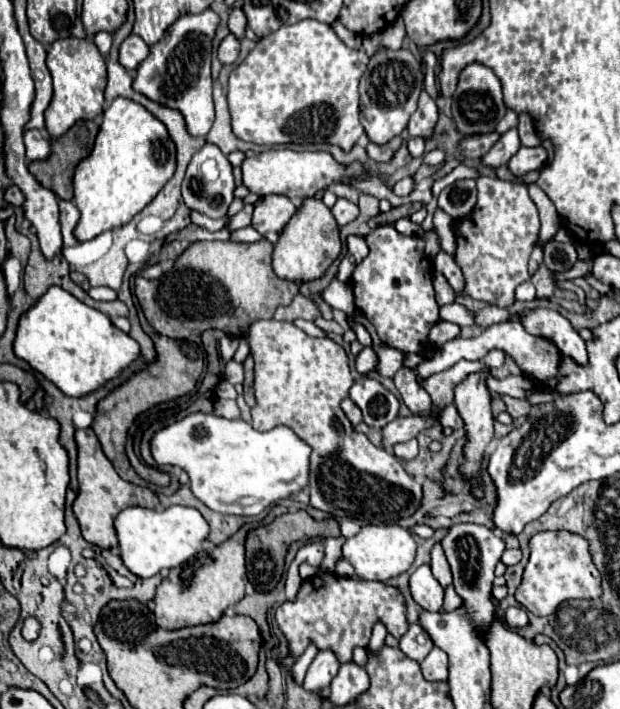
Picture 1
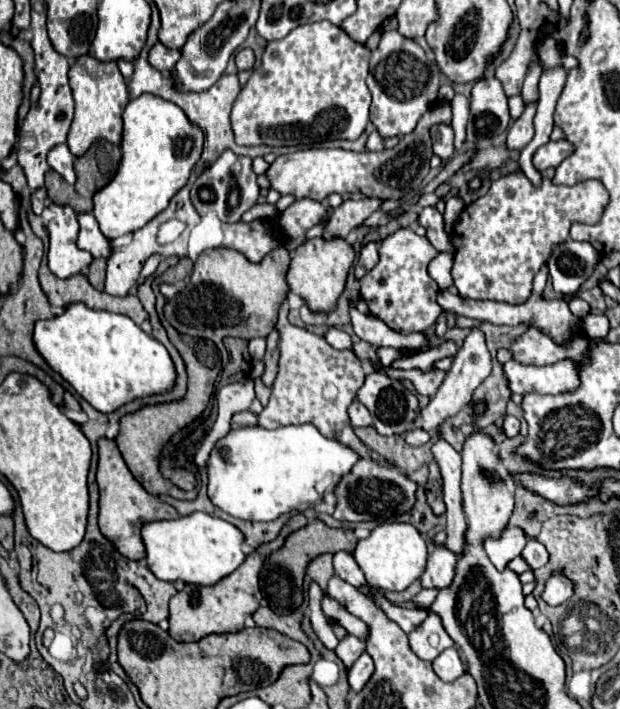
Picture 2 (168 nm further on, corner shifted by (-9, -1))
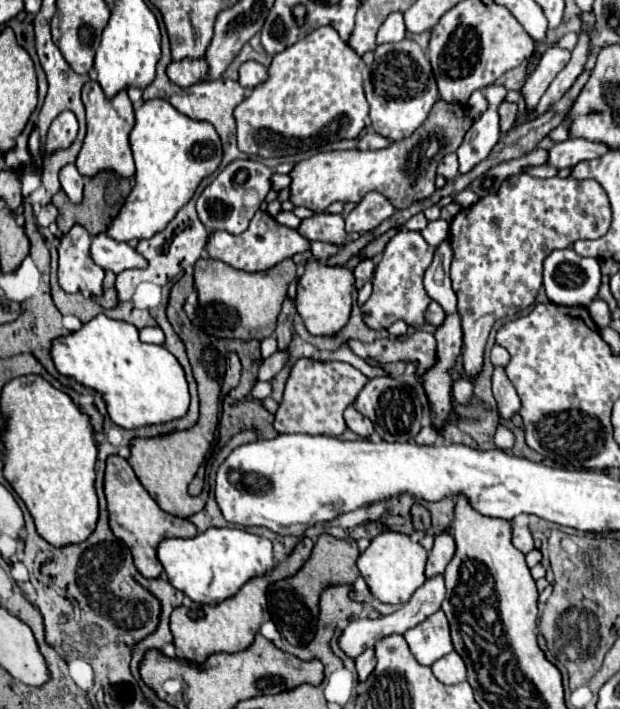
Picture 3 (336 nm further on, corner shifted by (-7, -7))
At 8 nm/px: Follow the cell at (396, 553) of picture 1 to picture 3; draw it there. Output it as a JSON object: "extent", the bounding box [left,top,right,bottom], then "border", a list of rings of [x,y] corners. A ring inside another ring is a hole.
{"extent":[357,532,427,604],"border":[[[381,532],[371,540],[371,546],[359,556],[357,568],[367,582],[371,594],[385,604],[405,604],[413,592],[425,582],[427,550],[401,532]]]}

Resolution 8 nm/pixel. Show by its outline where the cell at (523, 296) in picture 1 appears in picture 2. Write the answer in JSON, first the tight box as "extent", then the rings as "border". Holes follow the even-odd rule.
{"extent":[568,297,590,318],"border":[[[574,297],[568,301],[569,309],[579,318],[585,317],[590,312],[590,306],[584,300]]]}

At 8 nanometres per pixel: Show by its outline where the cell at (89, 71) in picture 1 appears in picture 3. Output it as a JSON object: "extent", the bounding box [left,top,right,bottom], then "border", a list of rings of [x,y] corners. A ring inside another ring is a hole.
{"extent":[75,82,135,180],"border":[[[87,82],[83,86],[83,104],[87,108],[87,136],[75,162],[77,170],[87,178],[93,178],[101,170],[113,170],[131,180],[135,174],[135,164],[129,146],[129,130],[133,130],[135,114],[127,92],[121,92],[107,102],[105,94],[101,94],[101,86],[97,86],[97,82]]]}

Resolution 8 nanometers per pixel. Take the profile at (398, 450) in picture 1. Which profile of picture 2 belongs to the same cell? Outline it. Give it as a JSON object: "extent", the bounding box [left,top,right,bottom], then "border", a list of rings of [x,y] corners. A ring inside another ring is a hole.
{"extent":[405,428,429,446],"border":[[[415,428],[415,430],[409,430],[409,432],[405,434],[405,442],[411,444],[411,446],[423,446],[423,444],[429,442],[429,434],[427,434],[425,430]]]}

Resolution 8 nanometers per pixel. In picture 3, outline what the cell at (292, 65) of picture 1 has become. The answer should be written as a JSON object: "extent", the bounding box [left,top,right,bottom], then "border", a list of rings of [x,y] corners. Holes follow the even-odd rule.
{"extent":[235,26,369,158],"border":[[[331,26],[307,34],[273,58],[269,78],[235,108],[239,150],[261,158],[279,158],[335,140],[357,138],[369,116],[363,92],[365,70],[361,56]]]}

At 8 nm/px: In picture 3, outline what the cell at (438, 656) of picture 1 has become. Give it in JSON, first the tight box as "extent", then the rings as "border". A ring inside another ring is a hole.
{"extent":[431,652,467,684],"border":[[[457,652],[447,654],[445,658],[439,658],[433,666],[431,666],[433,674],[437,680],[441,680],[443,684],[459,684],[467,680],[467,668],[463,658]]]}

